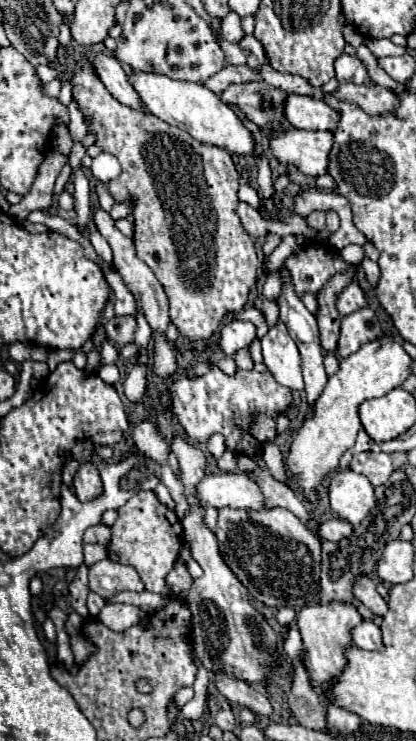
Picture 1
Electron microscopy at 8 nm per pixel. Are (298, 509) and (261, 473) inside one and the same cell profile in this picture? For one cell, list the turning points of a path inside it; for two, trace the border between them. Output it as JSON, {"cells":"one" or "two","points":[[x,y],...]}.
{"cells":"one","points":[[280,490]]}

